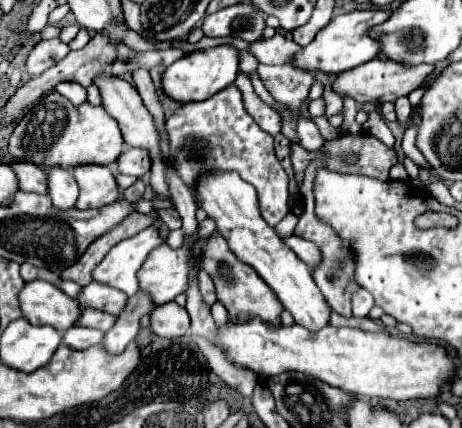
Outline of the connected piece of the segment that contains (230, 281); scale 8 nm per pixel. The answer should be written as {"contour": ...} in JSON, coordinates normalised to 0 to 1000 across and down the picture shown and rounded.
{"contour":[[[463,544],[450,558],[442,558],[437,572],[442,572],[442,596],[437,596],[442,624],[437,629],[459,647],[463,666],[468,666],[468,694],[489,717],[498,750],[519,755],[519,750],[537,750],[545,741],[563,741],[571,755],[580,755],[589,764],[606,764],[606,755],[610,755],[606,703],[593,694],[589,675],[558,647],[558,638],[545,624],[537,624],[511,605],[511,596],[494,582],[489,558],[481,549]]]}

